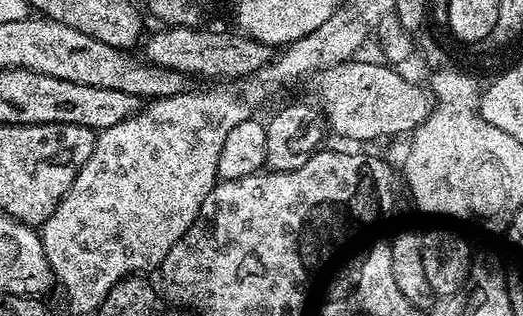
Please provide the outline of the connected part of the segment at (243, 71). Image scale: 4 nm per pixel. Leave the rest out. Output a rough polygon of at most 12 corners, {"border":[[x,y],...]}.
{"border":[[160,27],[143,60],[200,77],[255,74],[274,56],[246,33]]}

